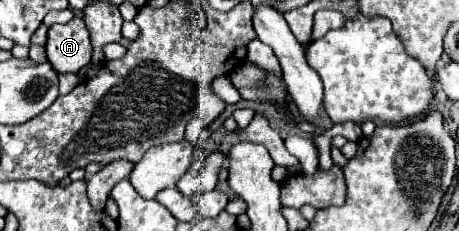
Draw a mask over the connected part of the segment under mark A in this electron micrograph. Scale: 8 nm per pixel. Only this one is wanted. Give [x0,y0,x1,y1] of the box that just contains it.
[46,17,92,73]

